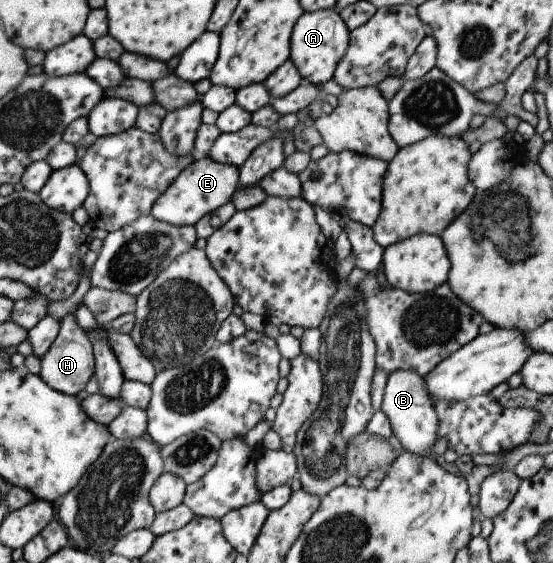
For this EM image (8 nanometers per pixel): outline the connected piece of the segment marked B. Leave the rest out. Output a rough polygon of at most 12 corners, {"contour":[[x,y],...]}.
{"contour":[[411,370],[387,376],[379,409],[405,451],[437,438],[434,398]]}

